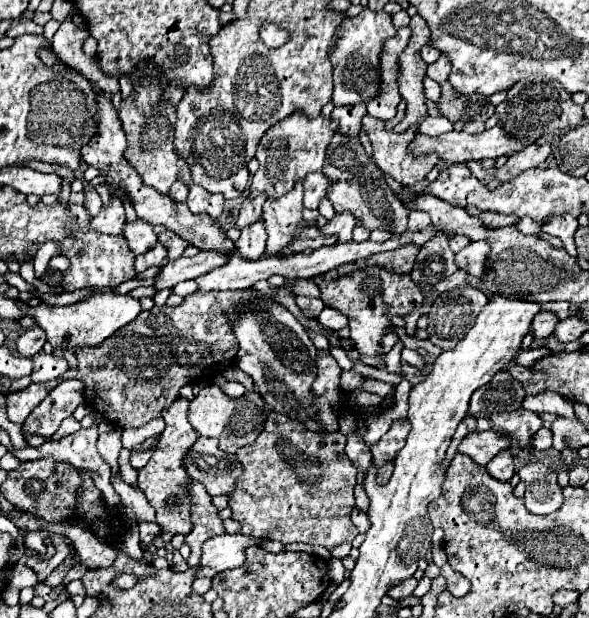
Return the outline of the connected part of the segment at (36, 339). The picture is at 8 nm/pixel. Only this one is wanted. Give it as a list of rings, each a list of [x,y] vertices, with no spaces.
[[[30,328],[20,334],[20,344],[18,344],[18,354],[24,358],[32,358],[42,350],[46,344],[46,332],[42,328]]]

